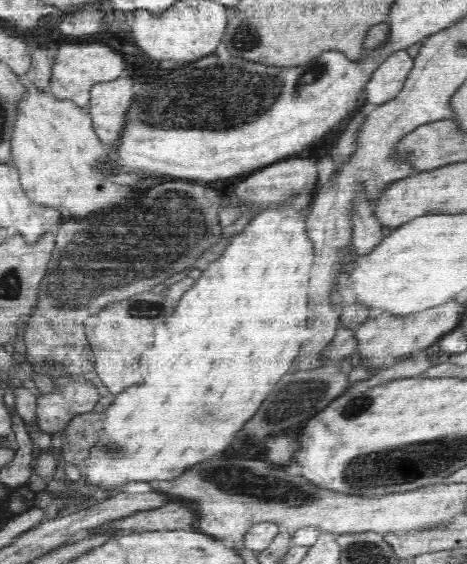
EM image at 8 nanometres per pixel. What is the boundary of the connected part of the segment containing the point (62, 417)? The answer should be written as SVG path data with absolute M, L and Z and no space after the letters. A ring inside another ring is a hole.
M54 378L54 382L57 390L37 399L36 423L30 423L26 429L40 428L57 438L72 417L92 411L101 397L87 380Z

